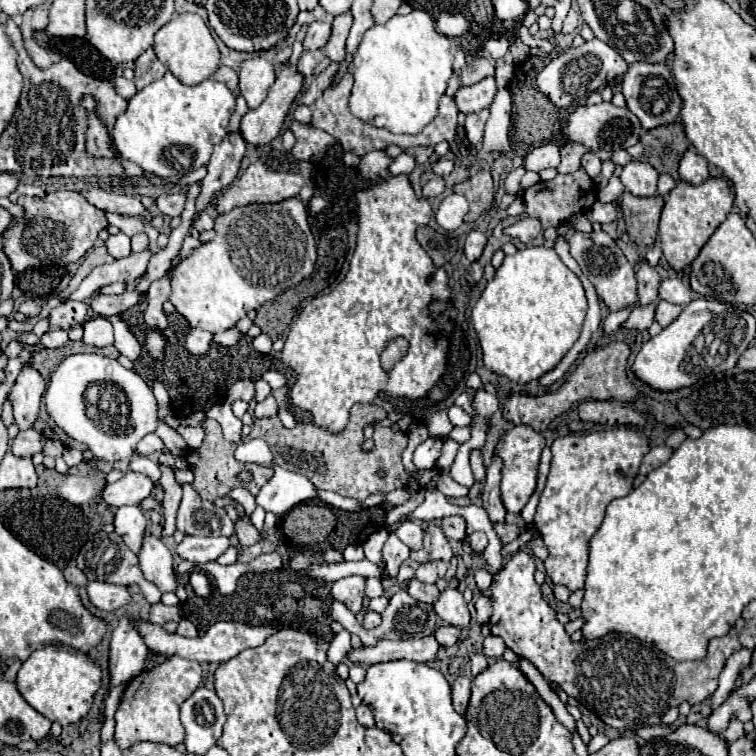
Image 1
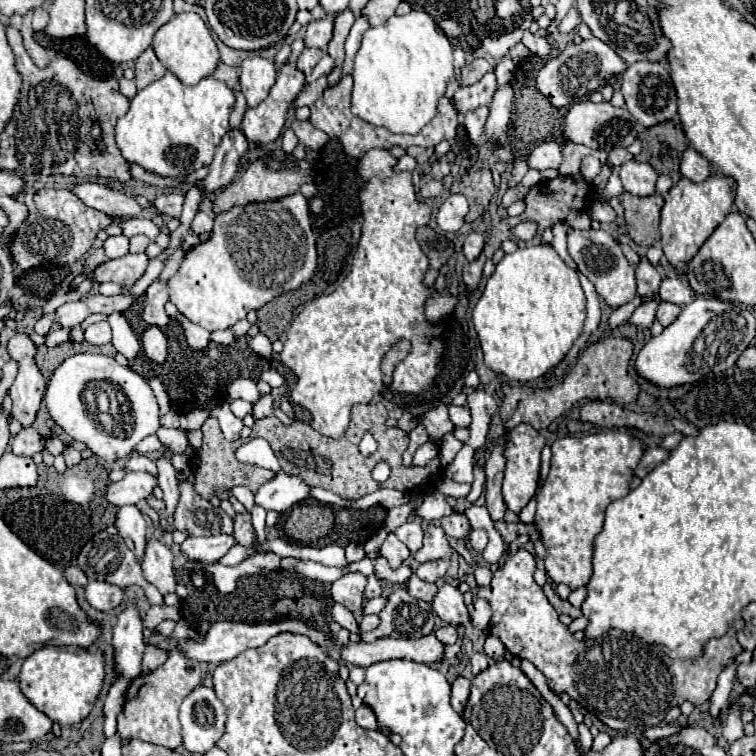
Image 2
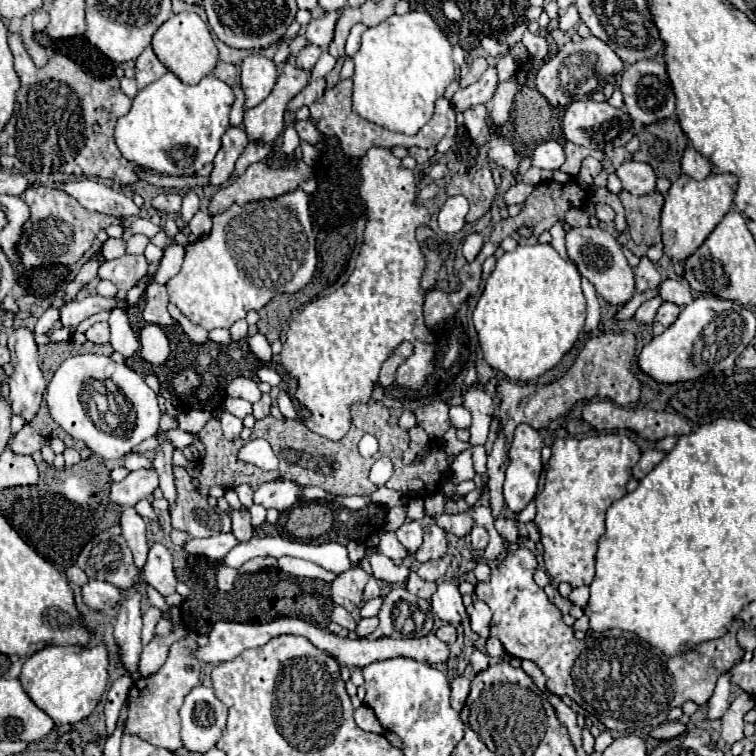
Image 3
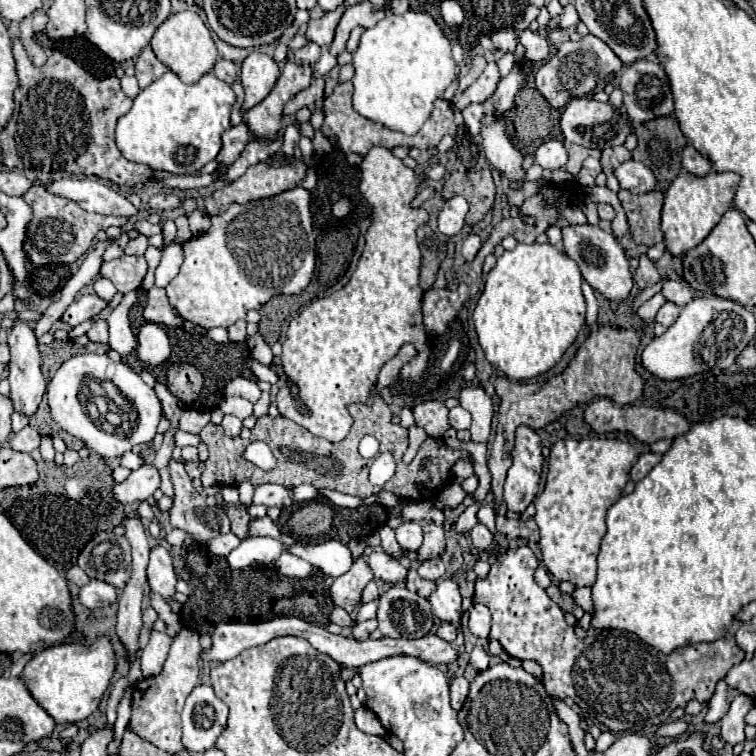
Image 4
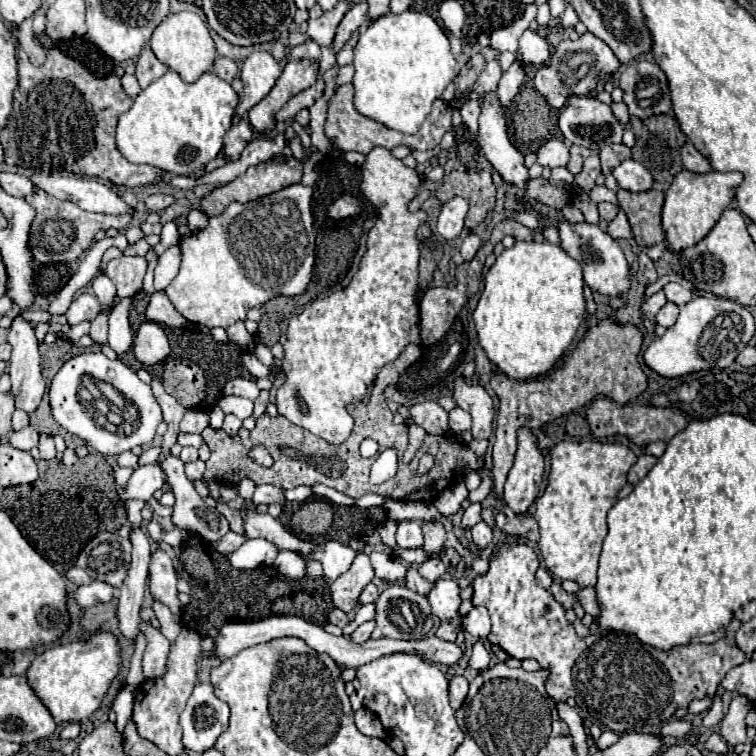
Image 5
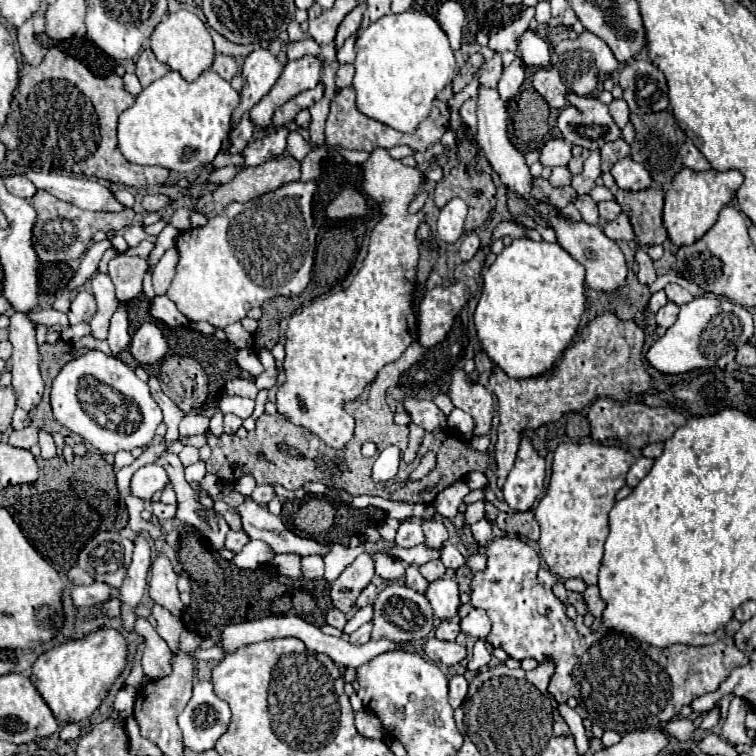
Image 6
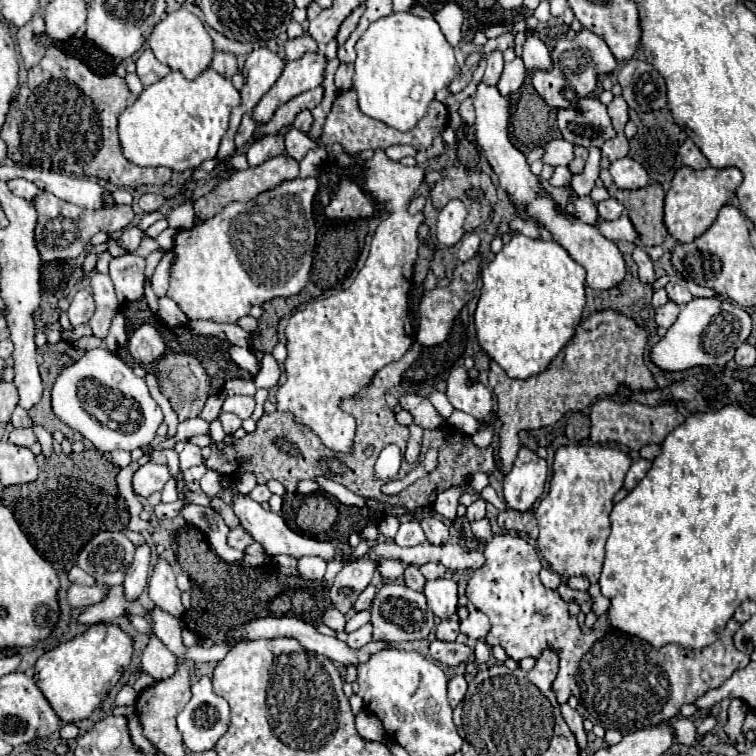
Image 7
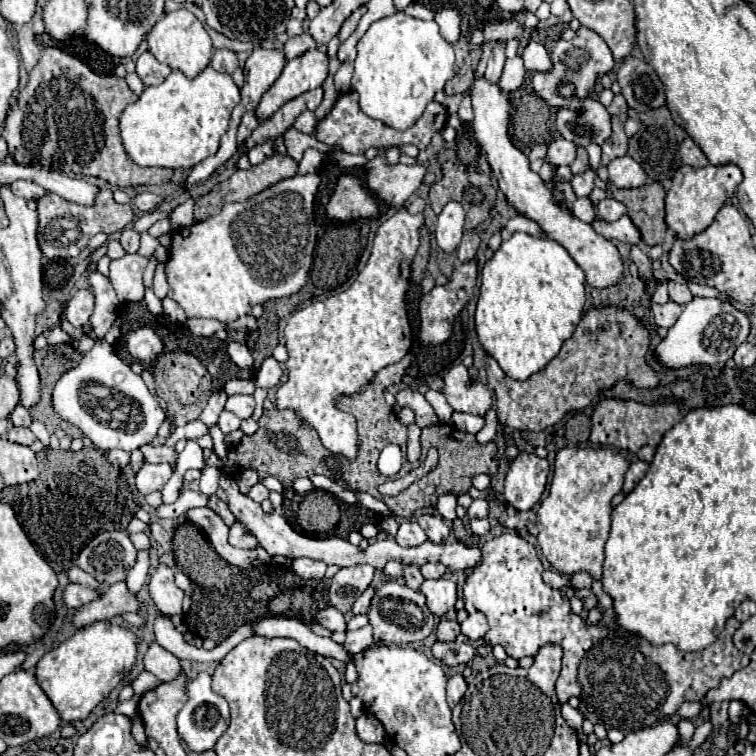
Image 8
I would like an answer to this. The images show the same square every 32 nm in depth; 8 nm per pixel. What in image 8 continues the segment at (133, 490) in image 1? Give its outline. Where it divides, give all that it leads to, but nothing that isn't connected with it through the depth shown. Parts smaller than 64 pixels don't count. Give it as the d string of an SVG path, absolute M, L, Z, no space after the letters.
M146 462L134 478L134 486L136 490L146 496L150 492L162 490L162 486L168 482L168 478L172 476L172 466L170 464L150 464Z

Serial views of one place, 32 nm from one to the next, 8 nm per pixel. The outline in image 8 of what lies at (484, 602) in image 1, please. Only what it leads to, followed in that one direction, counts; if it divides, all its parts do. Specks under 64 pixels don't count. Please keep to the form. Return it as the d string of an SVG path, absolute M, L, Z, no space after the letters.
M472 612L462 622L462 634L466 634L470 640L480 640L488 632L488 620L482 612Z

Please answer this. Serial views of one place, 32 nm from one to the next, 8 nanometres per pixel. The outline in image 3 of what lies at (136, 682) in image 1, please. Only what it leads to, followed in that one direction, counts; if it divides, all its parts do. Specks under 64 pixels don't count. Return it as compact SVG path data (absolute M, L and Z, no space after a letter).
M194 632L170 646L168 660L156 674L134 680L128 692L128 718L124 720L124 734L136 734L154 746L168 748L172 752L182 746L178 710L186 694L200 684L200 662L194 656L188 656L188 644L196 644Z

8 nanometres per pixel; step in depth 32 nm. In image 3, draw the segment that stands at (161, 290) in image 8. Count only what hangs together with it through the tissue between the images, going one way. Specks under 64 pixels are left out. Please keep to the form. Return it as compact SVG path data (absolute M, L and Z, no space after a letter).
M170 244L164 250L162 262L160 262L160 270L156 274L156 282L158 284L166 284L172 276L176 276L176 272L180 270L180 264L184 260L184 254L186 254L186 250L180 244Z

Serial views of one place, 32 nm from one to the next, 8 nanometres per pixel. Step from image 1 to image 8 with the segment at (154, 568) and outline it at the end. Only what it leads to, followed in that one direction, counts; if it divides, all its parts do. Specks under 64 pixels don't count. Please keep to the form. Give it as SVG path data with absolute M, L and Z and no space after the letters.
M160 564L154 570L148 588L150 588L150 598L154 600L160 612L170 616L180 614L180 602L184 592L174 584L174 572L166 564Z

